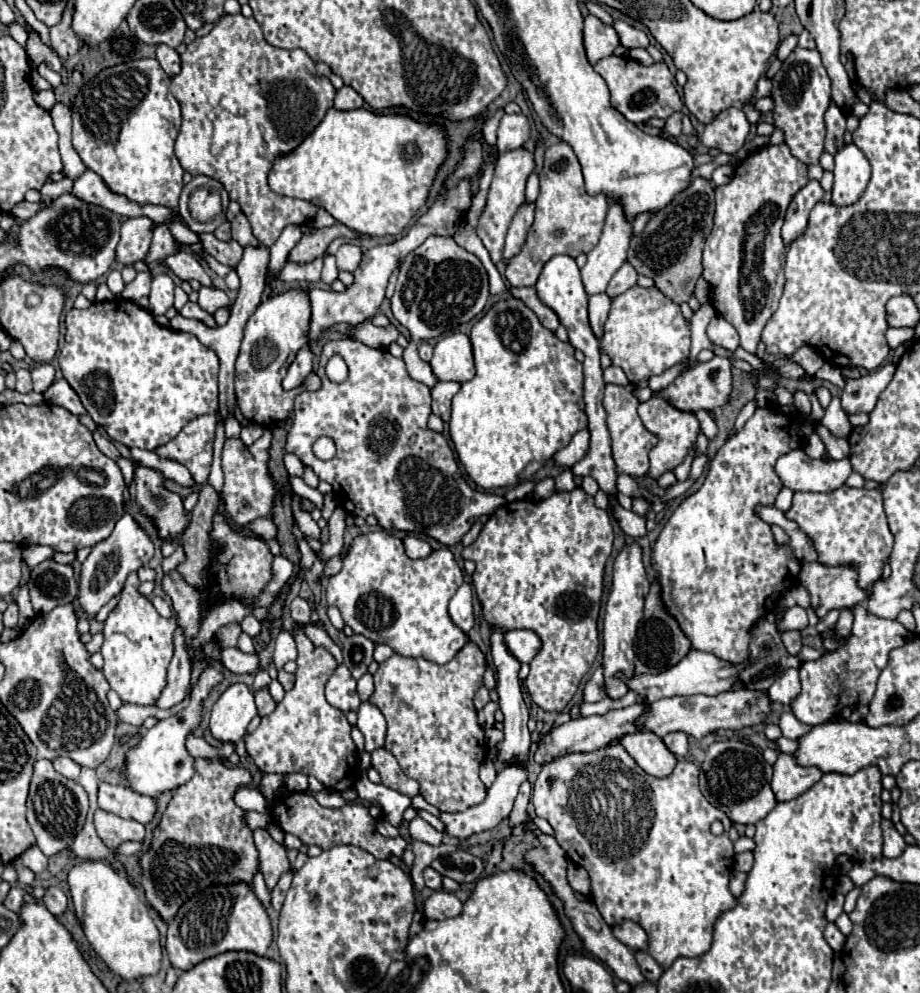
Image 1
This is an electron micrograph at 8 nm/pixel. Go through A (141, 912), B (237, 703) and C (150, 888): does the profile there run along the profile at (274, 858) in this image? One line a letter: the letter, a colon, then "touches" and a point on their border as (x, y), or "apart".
A: apart
B: apart
C: touches (257, 851)

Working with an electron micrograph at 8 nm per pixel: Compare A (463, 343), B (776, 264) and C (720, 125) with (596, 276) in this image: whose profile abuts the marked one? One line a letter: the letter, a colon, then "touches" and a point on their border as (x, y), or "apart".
A: apart
B: apart
C: apart

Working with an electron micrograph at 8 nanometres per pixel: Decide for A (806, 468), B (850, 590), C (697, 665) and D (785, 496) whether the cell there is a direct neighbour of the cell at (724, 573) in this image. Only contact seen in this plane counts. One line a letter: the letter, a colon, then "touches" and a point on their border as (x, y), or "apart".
A: touches (777, 459)
B: touches (799, 573)
C: touches (717, 657)
D: touches (777, 494)

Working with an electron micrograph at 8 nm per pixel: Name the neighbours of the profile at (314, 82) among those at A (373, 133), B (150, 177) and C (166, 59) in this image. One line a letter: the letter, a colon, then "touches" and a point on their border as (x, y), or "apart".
A: touches (288, 154)
B: touches (179, 127)
C: touches (180, 67)

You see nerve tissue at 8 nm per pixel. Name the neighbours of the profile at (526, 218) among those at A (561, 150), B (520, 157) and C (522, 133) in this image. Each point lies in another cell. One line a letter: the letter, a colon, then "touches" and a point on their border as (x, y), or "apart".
A: touches (526, 236)
B: touches (507, 231)
C: apart

